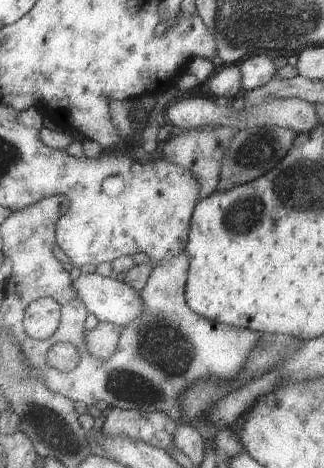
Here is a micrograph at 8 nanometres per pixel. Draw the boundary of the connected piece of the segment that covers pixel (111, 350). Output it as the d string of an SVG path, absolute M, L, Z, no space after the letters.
M99 322L93 330L85 334L86 352L98 362L106 362L108 358L112 358L112 354L116 353L121 330L116 324Z

